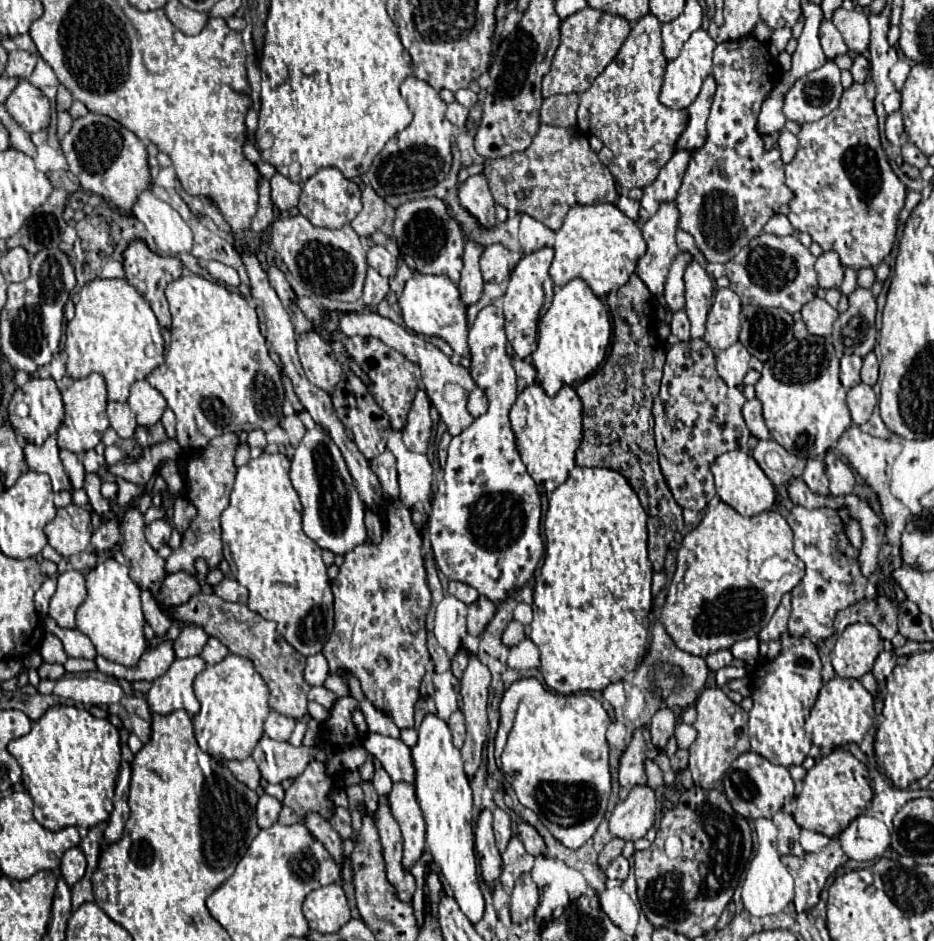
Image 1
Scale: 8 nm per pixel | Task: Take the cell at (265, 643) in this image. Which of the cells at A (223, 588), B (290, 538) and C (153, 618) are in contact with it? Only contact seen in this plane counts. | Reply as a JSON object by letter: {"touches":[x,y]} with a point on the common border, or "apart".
{"A":{"touches":[227,600]},"B":{"touches":[276,630]},"C":{"touches":[163,612]}}

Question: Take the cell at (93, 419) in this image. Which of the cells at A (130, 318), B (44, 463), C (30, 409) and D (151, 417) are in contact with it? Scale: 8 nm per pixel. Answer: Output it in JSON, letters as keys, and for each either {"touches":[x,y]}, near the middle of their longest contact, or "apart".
{"A":{"touches":[102,378]},"B":{"touches":[57,442]},"C":{"touches":[63,414]},"D":"apart"}

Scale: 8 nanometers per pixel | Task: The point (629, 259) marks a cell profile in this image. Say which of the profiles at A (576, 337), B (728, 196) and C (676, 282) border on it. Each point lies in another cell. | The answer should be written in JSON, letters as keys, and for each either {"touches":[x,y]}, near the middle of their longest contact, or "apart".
{"A":{"touches":[584,282]},"B":"apart","C":"apart"}

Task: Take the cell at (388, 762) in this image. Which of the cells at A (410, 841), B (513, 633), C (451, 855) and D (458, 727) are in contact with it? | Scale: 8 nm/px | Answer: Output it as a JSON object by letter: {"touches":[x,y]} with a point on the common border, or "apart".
{"A":{"touches":[405,782]},"B":"apart","C":{"touches":[414,766]},"D":"apart"}

